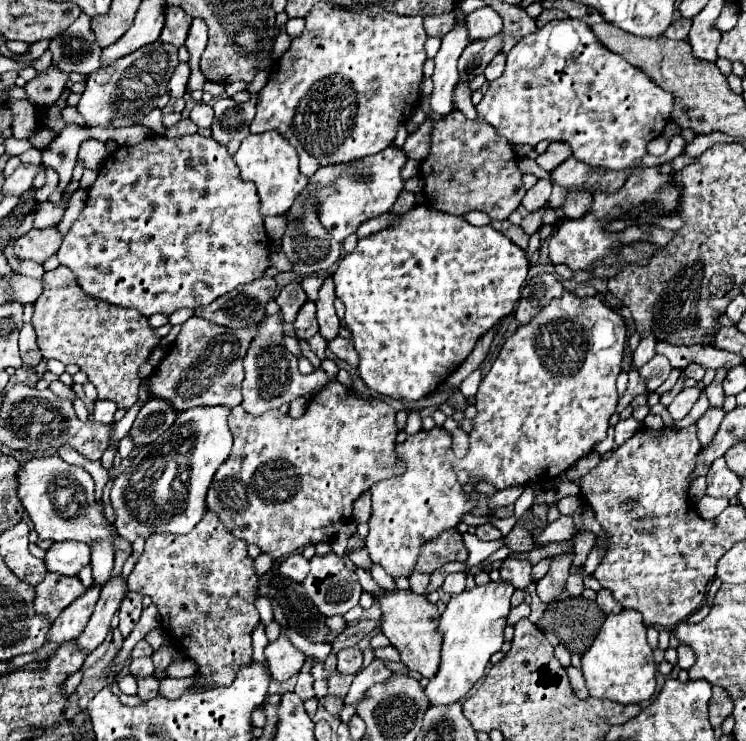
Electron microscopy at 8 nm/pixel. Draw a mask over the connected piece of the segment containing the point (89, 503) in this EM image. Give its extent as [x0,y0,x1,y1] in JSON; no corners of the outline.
[17,456,113,546]

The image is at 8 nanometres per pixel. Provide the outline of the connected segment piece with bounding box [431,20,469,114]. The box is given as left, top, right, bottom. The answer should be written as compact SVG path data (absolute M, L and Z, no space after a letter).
M455 20L451 32L447 32L441 38L441 48L435 56L435 74L433 74L435 90L431 94L431 108L439 114L449 114L453 110L451 98L453 98L455 84L459 82L457 60L467 44L469 44L467 26Z

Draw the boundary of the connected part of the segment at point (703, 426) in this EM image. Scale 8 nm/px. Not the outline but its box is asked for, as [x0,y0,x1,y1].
[697,408,725,448]

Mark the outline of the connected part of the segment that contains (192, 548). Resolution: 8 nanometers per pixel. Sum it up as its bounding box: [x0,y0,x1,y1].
[127,512,261,688]

